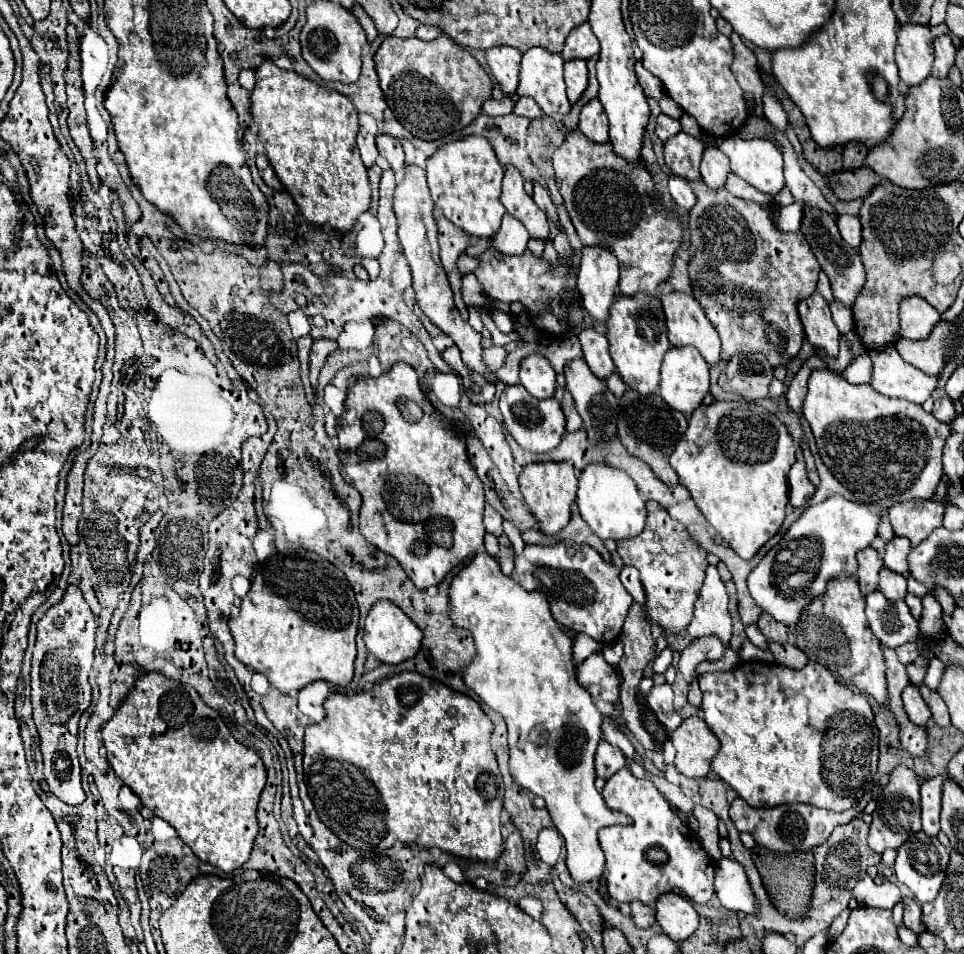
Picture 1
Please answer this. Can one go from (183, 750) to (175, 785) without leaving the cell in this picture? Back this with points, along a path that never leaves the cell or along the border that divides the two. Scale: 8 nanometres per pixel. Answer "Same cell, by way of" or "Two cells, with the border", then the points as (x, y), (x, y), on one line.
Same cell, by way of (175, 768)

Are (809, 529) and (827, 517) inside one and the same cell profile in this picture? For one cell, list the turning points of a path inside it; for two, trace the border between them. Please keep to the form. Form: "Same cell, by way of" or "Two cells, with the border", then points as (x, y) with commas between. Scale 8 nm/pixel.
Same cell, by way of (818, 522)

